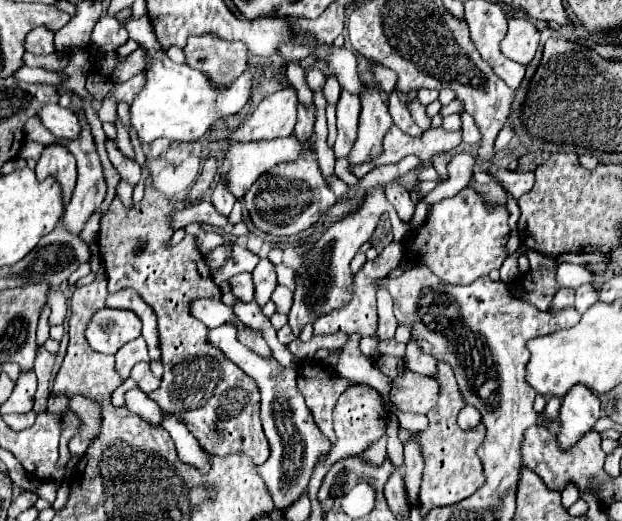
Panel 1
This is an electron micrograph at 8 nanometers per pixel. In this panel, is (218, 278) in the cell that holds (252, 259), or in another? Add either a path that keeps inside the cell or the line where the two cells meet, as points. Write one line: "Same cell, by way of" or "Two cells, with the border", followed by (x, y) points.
Same cell, by way of (235, 270)

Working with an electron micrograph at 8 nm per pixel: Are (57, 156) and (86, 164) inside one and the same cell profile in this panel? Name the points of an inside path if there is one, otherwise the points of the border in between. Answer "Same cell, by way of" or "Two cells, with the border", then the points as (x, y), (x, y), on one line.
Two cells, with the border (58, 143), (62, 144), (73, 154), (74, 159), (76, 159), (78, 174), (71, 201), (66, 207)

